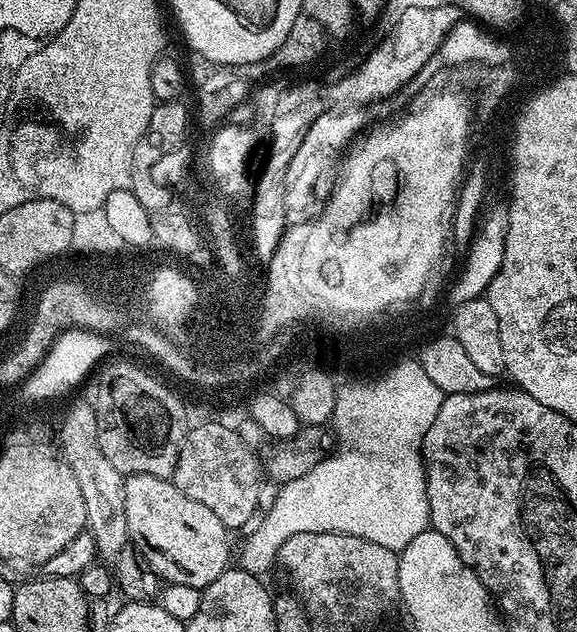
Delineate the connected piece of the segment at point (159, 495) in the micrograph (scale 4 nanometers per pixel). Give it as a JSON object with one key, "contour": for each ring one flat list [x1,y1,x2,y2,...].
{"contour":[[127,475,125,476,125,484,123,485,123,513,127,517,127,529,129,530,129,538,132,546,144,555,145,560,151,565,151,569,155,569,155,573,165,583,174,583,175,585,195,585,199,588,205,588,211,585,211,581,215,581,215,577,219,577,230,566,229,563,229,535,230,528,223,525,223,521,219,521,219,517,215,517,215,513,211,513,211,509,206,509,199,501,194,501,192,497,187,497,187,493,183,493,175,484,172,478,160,479,159,477,151,477,150,475]]}

